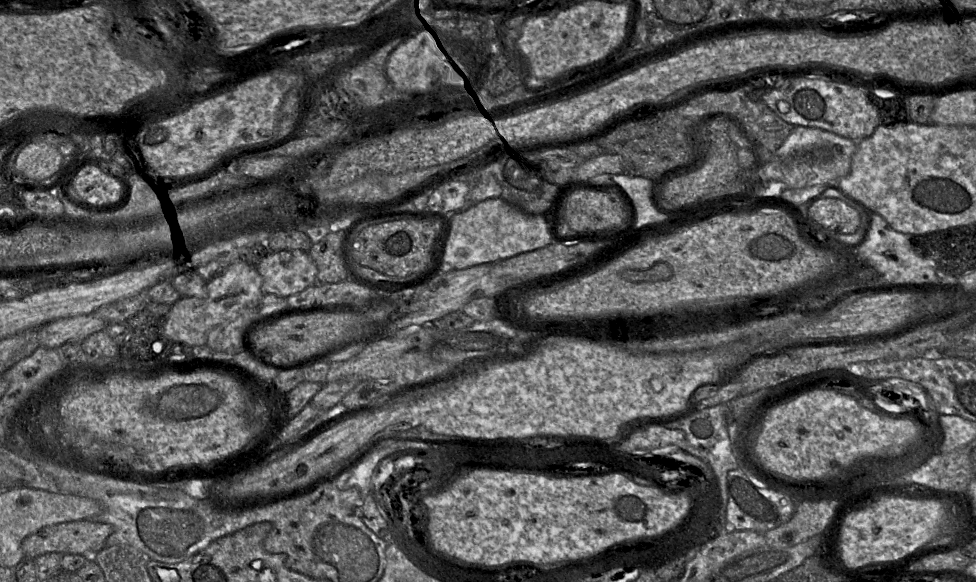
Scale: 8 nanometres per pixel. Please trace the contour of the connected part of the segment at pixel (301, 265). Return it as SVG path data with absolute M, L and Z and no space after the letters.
M282 250L264 257L256 266L263 278L263 293L287 298L319 283L318 268L308 251Z

